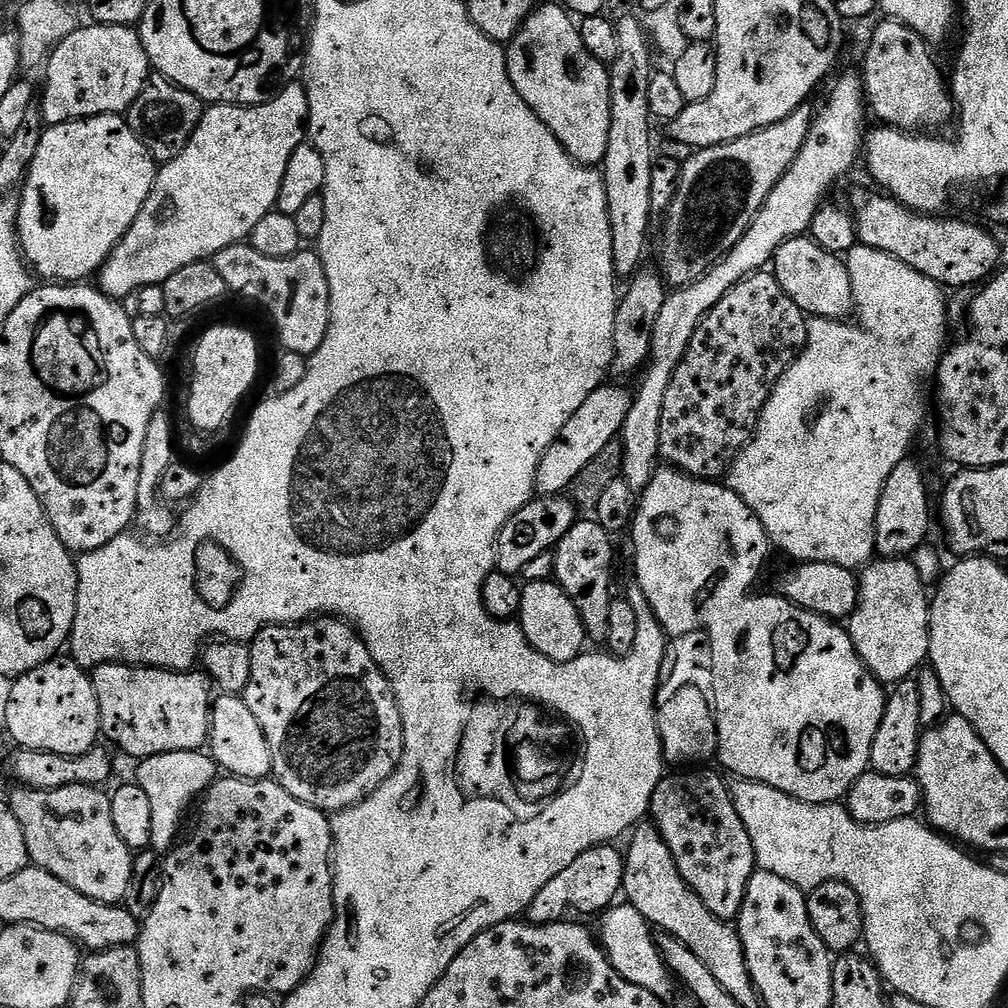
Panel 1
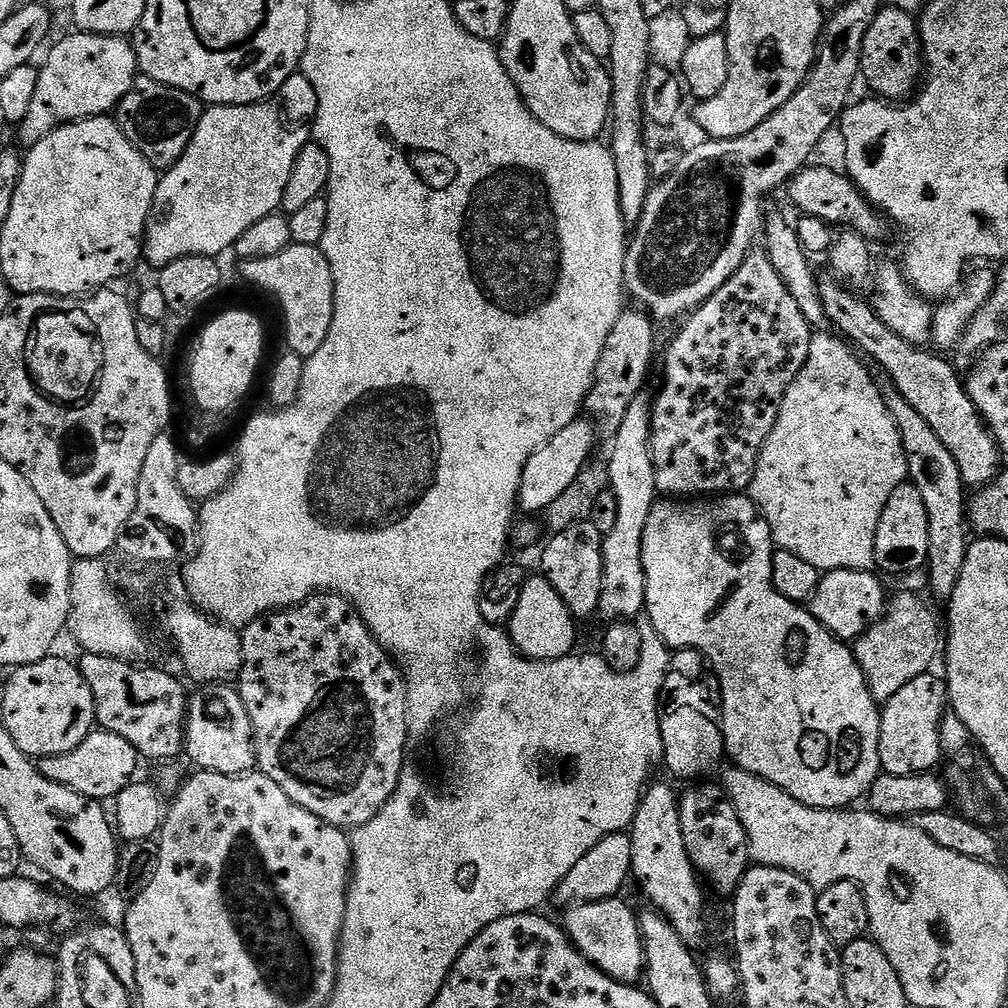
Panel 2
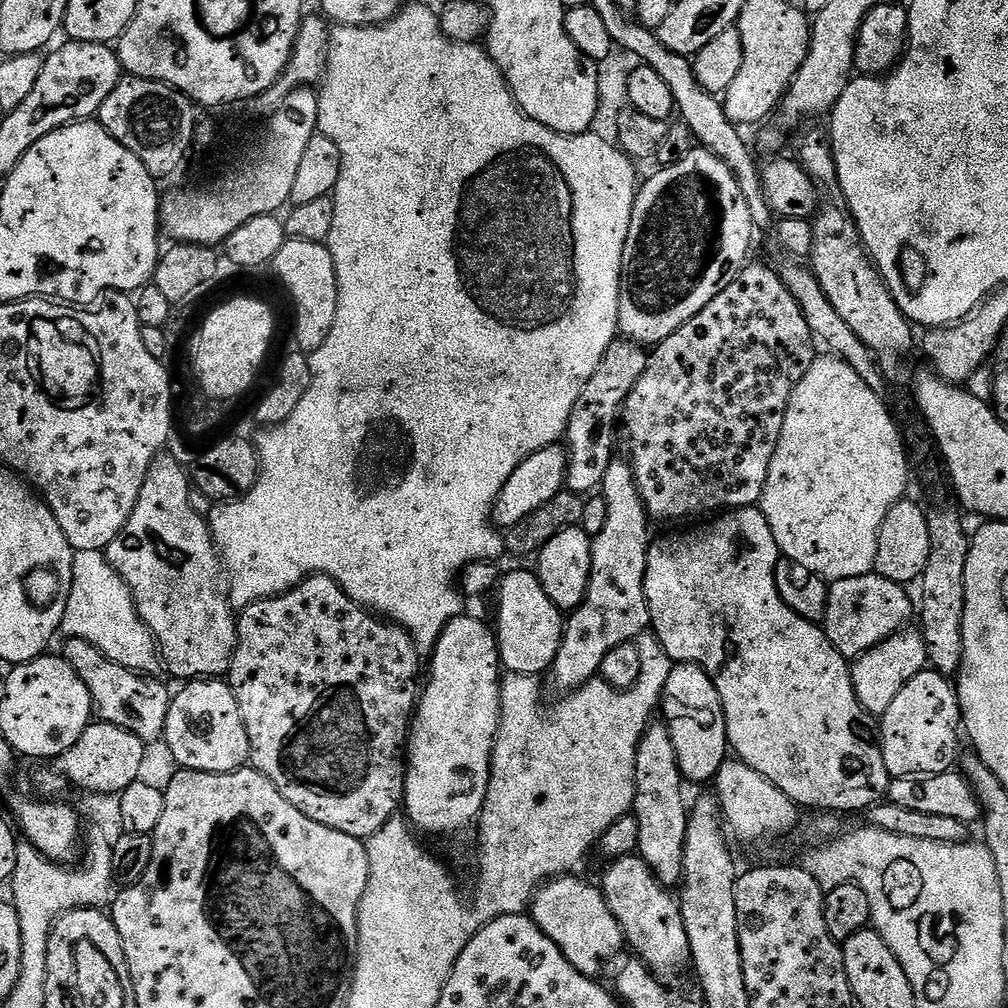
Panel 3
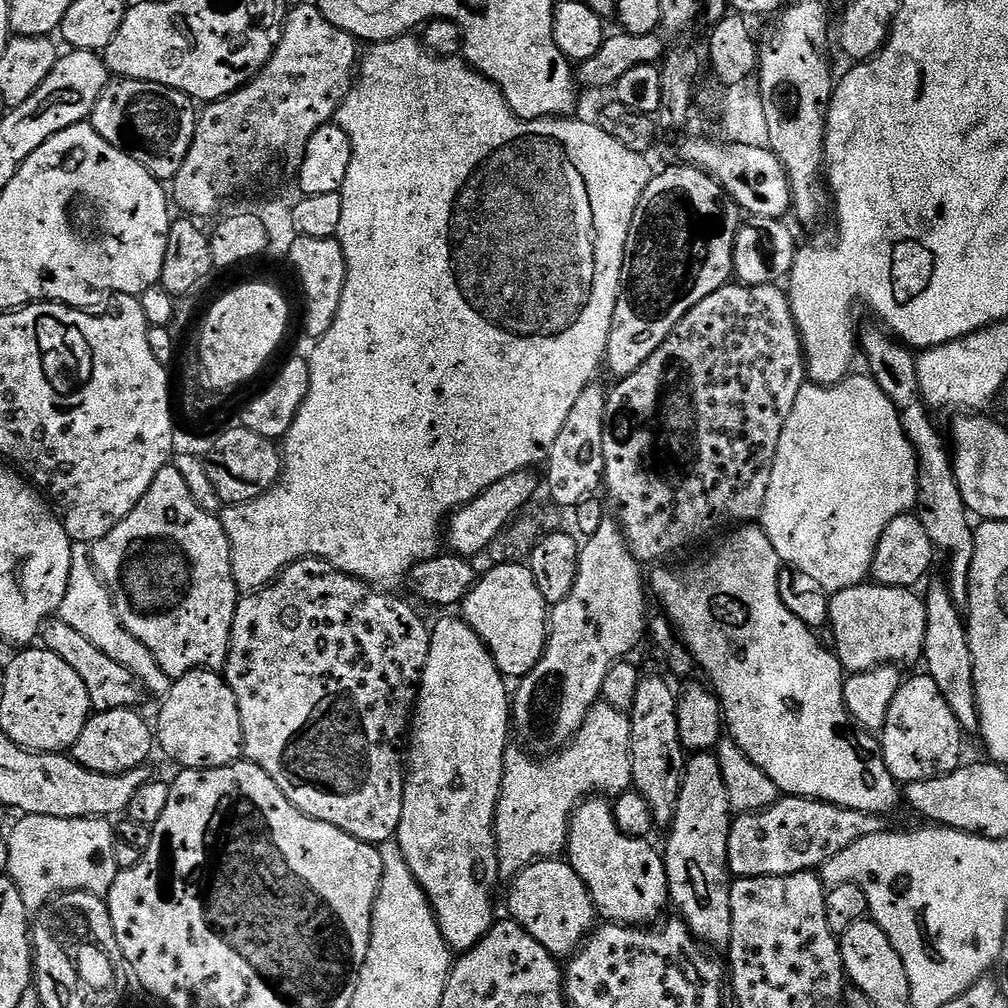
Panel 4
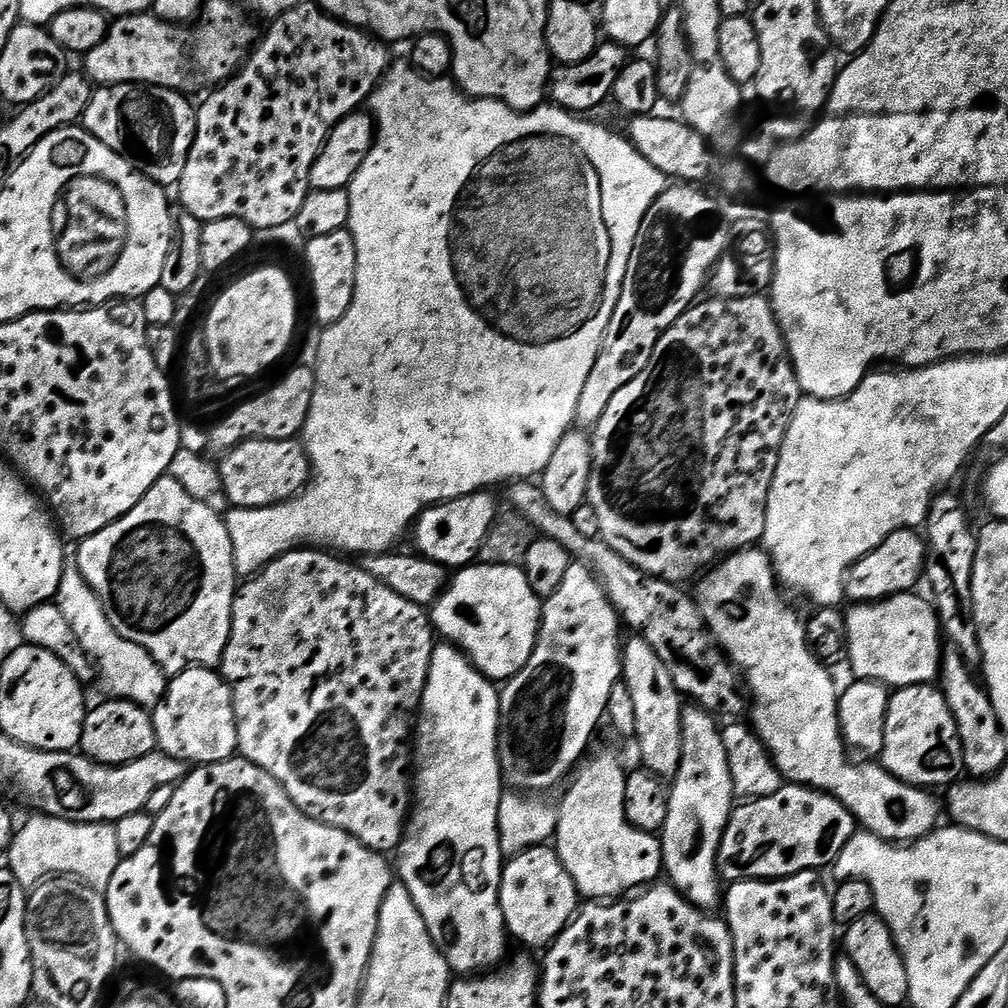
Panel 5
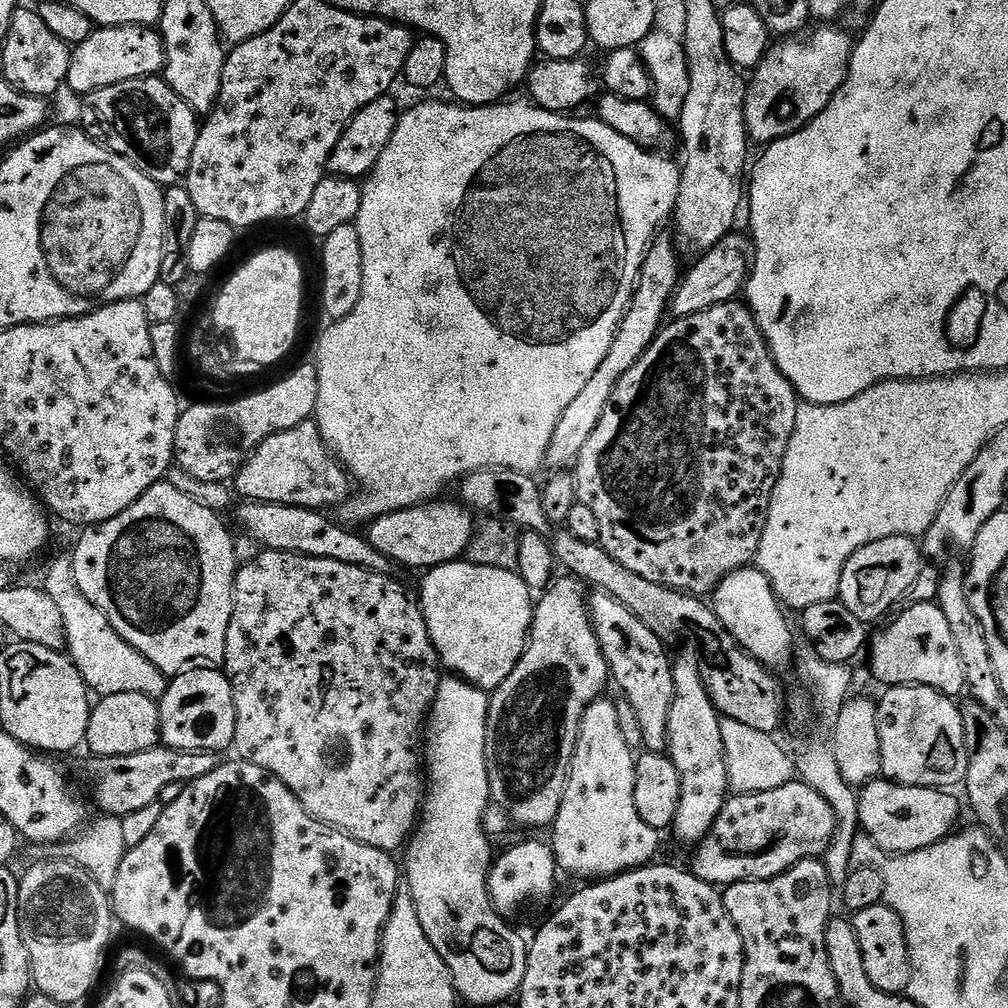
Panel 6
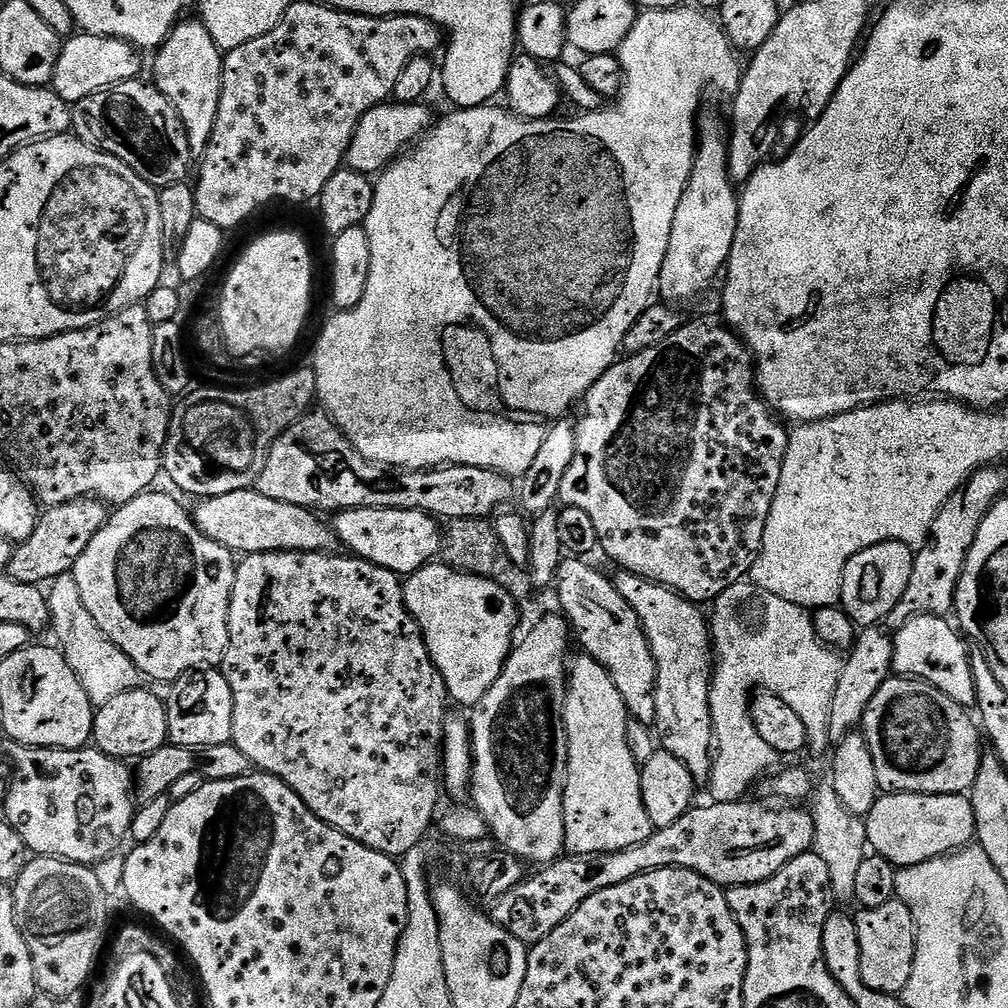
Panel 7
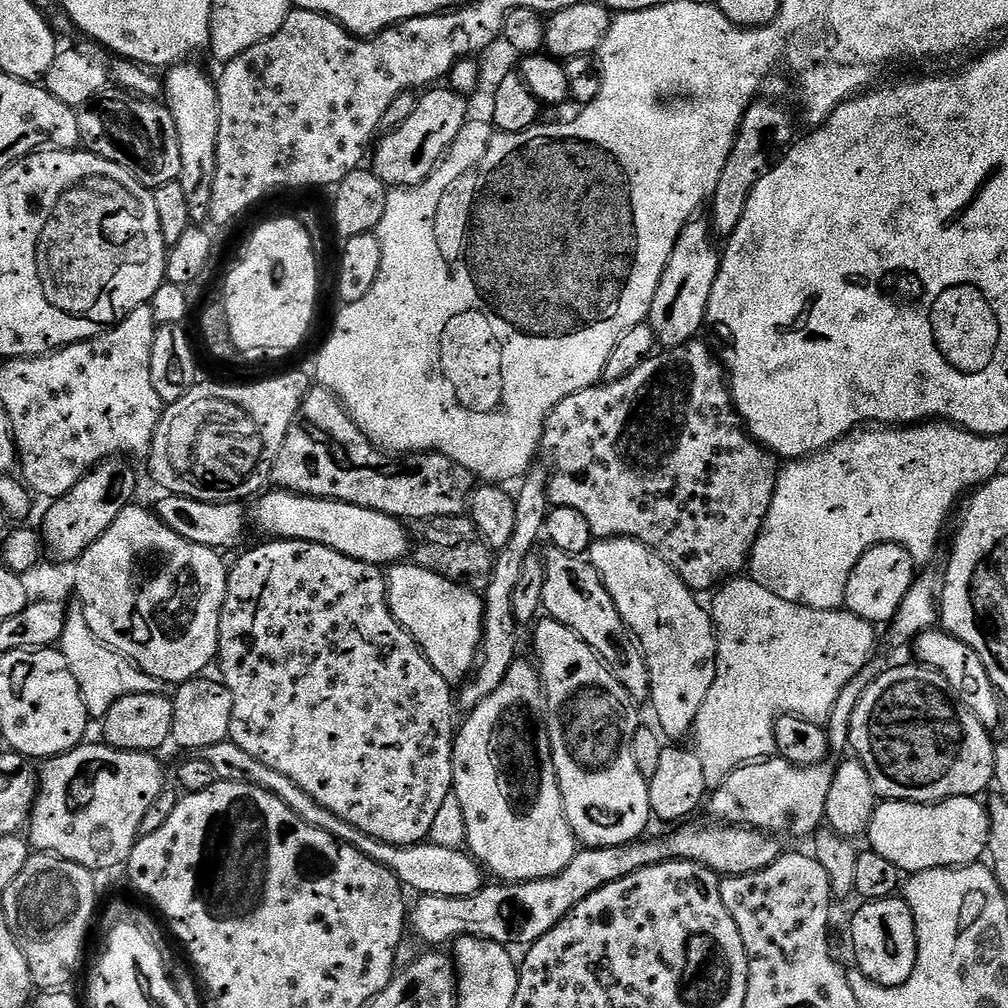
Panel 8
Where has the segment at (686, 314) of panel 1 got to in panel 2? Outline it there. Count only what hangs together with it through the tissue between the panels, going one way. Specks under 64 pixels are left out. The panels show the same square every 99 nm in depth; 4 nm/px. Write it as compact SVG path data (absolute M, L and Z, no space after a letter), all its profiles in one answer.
M641 394L634 398L634 402L630 402L630 410L626 410L626 414L622 418L622 426L618 426L618 430L611 437L612 453L606 456L608 465L608 482L614 494L614 498L618 498L618 522L614 522L614 530L610 530L610 534L604 537L604 548L602 549L602 566L604 567L604 581L602 582L602 598L600 599L600 610L598 613L599 619L604 619L604 622L615 622L618 620L632 620L639 617L645 611L644 599L646 598L646 574L642 566L642 530L646 530L646 518L650 518L650 510L652 505L658 499L656 490L656 468L652 465L652 406L653 401L647 400L647 395Z

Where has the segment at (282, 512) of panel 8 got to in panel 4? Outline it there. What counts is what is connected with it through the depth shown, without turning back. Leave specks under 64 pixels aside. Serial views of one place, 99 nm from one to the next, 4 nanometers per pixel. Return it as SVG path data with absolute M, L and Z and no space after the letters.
M525 470L506 474L502 482L494 482L482 493L476 496L468 504L461 504L456 511L452 513L446 524L446 544L448 544L453 553L465 558L473 558L485 551L492 539L510 523L513 518L520 515L521 511L533 503L532 495L536 492L535 471Z

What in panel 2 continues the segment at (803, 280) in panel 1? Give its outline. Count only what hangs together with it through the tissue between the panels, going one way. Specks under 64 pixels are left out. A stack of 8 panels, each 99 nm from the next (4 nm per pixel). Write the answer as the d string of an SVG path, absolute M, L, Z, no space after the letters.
M835 278L827 279L820 280L820 297L828 315L828 321L833 327L835 325L838 328L836 330L839 335L845 341L855 345L873 365L876 363L884 367L881 369L892 379L894 386L898 386L898 390L902 390L902 398L906 398L906 402L910 402L910 406L914 406L914 410L918 410L918 414L922 414L922 418L926 418L926 423L934 430L934 434L938 434L942 446L946 446L946 450L950 450L954 462L958 462L958 470L962 474L965 485L983 486L995 480L1002 468L1002 465L1000 465L1002 463L1000 450L996 446L996 439L993 438L992 433L988 431L988 427L984 425L984 420L978 414L965 381L962 376L956 373L958 371L957 365L951 359L948 359L948 361L943 360L940 356L935 356L935 354L940 355L935 351L932 351L933 353L927 352L927 347L911 344L906 338L900 337L885 321L880 320L875 307L871 303L867 304L860 297L863 295L857 294L853 289L841 284Z

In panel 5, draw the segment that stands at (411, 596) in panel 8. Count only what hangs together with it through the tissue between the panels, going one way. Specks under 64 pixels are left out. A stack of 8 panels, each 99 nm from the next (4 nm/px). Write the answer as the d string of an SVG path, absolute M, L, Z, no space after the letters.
M473 562L451 577L450 583L441 592L436 603L431 605L430 615L433 629L439 635L441 632L444 635L441 637L447 643L455 644L487 680L507 682L515 678L518 670L522 670L522 666L530 662L530 654L534 654L534 646L540 633L541 611L542 597L534 594L523 567Z

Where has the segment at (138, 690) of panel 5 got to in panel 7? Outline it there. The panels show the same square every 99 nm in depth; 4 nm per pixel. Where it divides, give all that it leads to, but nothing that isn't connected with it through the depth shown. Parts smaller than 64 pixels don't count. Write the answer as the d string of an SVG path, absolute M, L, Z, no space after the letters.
M71 572L62 574L58 579L47 585L48 619L50 632L56 635L55 643L59 651L64 653L70 670L82 682L82 690L92 699L93 705L99 706L110 702L110 698L118 698L118 694L126 694L126 690L138 690L146 688L150 694L154 694L159 700L168 701L172 697L172 684L166 680L152 680L120 647L94 622L90 610L82 602L82 594L78 590L78 582L72 577Z

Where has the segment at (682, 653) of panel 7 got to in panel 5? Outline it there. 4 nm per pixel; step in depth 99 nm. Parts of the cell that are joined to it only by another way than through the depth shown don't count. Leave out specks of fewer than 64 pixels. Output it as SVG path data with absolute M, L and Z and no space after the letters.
M699 706L685 707L682 714L682 762L678 774L670 782L668 813L664 827L658 833L660 849L664 855L663 875L695 908L716 910L722 904L722 877L718 866L718 850L722 834L732 817L737 799L734 782L730 778L730 758L726 758L726 742L717 717Z

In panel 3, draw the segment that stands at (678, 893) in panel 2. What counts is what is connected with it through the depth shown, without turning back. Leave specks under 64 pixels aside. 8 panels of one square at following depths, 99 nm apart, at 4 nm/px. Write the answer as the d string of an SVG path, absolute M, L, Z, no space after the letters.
M653 722L642 734L636 755L636 797L632 812L638 822L638 855L652 868L660 883L672 890L683 881L682 858L686 846L689 801L684 801L686 781L670 742L670 730L663 722Z

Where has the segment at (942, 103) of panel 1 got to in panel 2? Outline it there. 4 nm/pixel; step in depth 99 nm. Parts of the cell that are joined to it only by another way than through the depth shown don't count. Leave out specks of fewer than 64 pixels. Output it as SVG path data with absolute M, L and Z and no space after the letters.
M881 8L874 22L870 22L870 30L866 30L866 42L862 42L860 74L863 83L868 83L877 97L889 102L904 102L917 91L925 64L917 17L901 8Z

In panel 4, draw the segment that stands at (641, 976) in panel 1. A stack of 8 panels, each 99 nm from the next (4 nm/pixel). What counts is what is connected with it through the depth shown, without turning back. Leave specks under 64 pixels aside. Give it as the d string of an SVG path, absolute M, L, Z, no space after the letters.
M567 859L535 860L511 877L510 884L507 915L521 924L530 938L542 942L551 956L571 957L597 927L598 913L594 902Z

